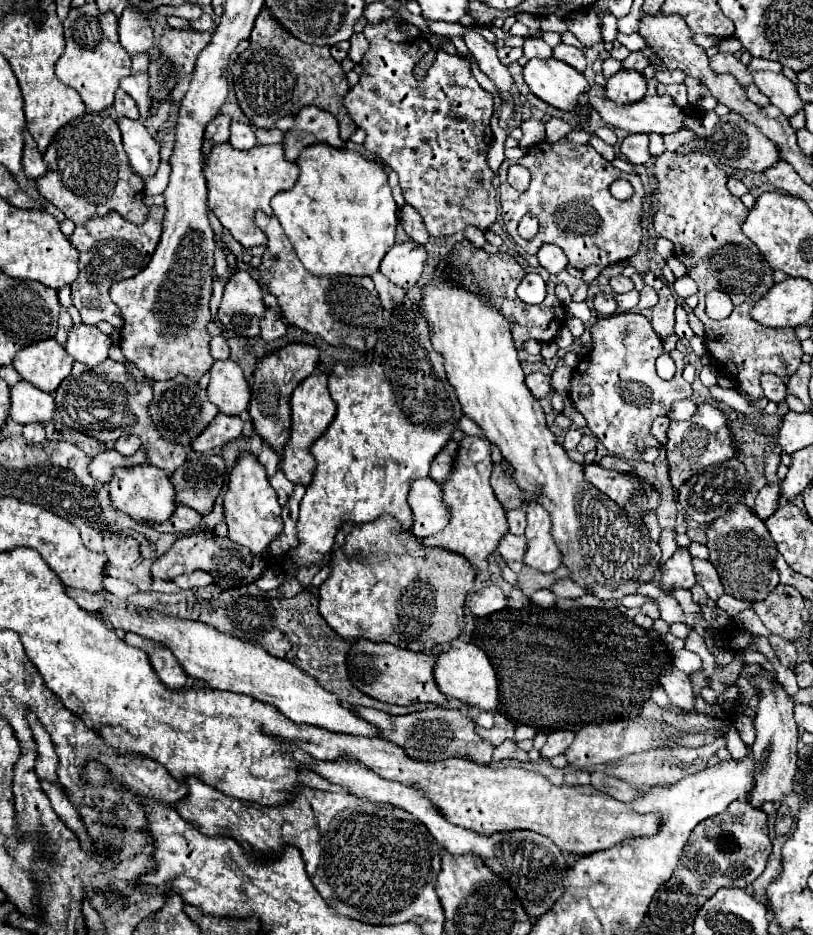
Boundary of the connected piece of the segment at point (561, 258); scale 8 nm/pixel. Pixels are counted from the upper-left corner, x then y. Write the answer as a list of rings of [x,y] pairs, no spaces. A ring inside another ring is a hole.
[[[543,244],[539,248],[539,252],[537,252],[537,260],[551,274],[557,274],[557,272],[561,272],[567,266],[565,252],[559,246],[555,246],[555,244]]]

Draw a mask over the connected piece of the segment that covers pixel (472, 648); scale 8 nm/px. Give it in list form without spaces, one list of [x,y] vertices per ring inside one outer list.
[[[463,640],[451,642],[449,652],[439,654],[439,660],[435,664],[435,682],[439,684],[441,692],[445,696],[457,698],[465,704],[477,706],[485,712],[493,712],[499,706],[499,682],[497,672],[489,660],[489,656],[475,644],[467,644]]]

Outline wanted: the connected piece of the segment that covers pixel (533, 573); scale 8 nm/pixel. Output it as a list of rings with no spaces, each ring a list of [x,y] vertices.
[[[525,566],[519,574],[517,574],[517,586],[527,594],[531,596],[533,592],[537,590],[543,590],[543,588],[551,588],[557,580],[561,578],[567,578],[569,576],[569,570],[565,566],[561,566],[557,572],[553,574],[545,574],[545,572],[539,572],[535,568],[529,568]]]

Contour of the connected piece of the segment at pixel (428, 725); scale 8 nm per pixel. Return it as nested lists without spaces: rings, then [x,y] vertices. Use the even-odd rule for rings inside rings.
[[[363,706],[351,708],[351,710],[355,710],[363,720],[369,720],[371,724],[375,724],[381,730],[381,736],[385,740],[391,740],[391,742],[399,744],[401,748],[405,748],[405,752],[411,758],[435,762],[435,760],[459,756],[459,758],[469,758],[469,760],[479,762],[479,764],[491,762],[493,746],[475,732],[475,722],[459,710],[435,706],[435,708],[427,708],[421,712],[407,714],[407,716],[391,716],[391,714],[385,714],[381,710],[363,708]]]

